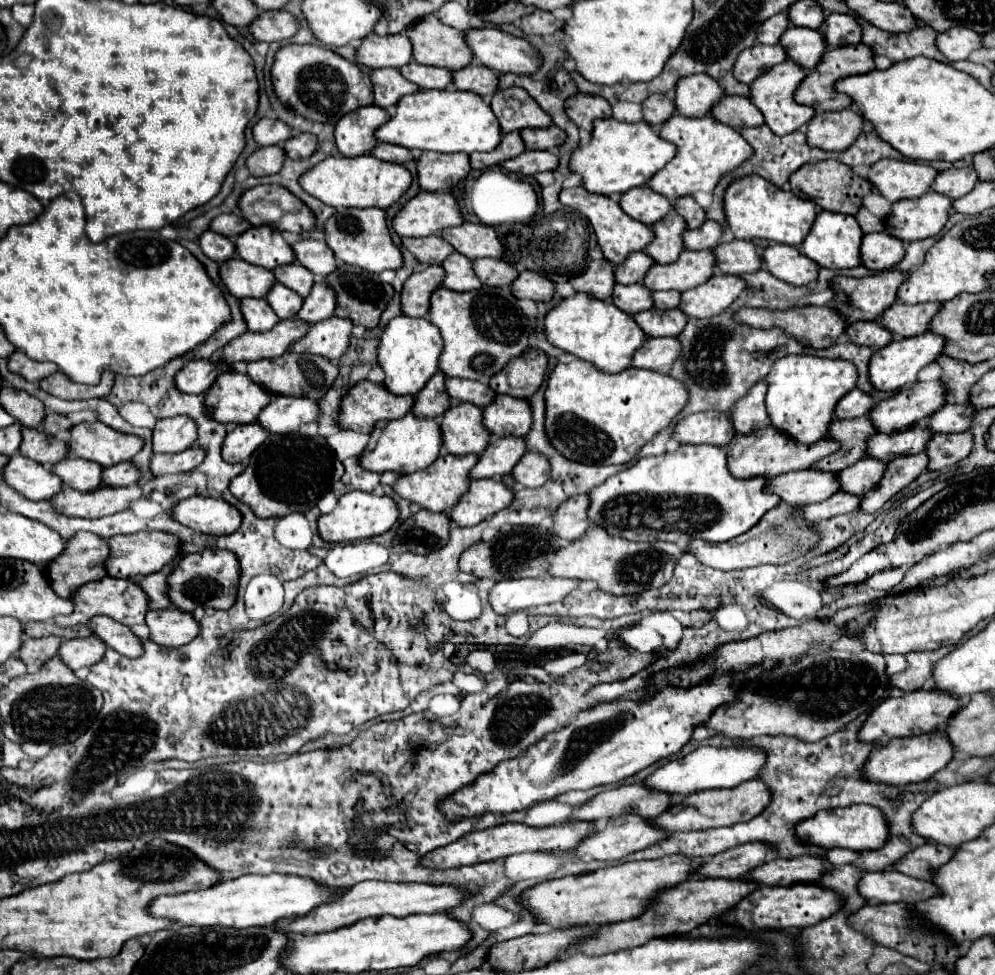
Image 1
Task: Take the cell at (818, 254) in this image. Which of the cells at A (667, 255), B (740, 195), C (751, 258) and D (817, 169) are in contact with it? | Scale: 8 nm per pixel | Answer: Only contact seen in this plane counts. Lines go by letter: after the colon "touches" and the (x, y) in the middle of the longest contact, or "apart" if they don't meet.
A: apart
B: touches (810, 229)
C: apart
D: touches (836, 211)

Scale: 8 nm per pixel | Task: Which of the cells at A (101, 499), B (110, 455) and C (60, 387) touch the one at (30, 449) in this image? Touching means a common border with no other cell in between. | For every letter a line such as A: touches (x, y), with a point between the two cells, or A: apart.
A: apart
B: touches (69, 445)
C: apart

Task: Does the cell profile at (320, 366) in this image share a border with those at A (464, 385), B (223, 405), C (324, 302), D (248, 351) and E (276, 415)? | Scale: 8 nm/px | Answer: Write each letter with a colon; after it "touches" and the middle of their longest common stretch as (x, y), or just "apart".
A: apart
B: touches (259, 385)
C: apart
D: touches (268, 357)
E: touches (296, 396)

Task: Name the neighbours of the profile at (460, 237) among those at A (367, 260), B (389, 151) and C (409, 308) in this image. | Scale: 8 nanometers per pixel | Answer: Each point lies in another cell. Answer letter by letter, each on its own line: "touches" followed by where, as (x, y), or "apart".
A: apart
B: apart
C: apart

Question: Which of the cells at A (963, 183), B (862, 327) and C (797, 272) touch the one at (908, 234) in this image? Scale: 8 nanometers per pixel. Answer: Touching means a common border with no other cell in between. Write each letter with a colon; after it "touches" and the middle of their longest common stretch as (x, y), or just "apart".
A: touches (943, 194)
B: apart
C: apart

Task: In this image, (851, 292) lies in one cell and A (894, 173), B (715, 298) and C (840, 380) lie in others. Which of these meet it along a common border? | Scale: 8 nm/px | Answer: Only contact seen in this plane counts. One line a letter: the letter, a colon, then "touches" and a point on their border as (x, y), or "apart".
A: apart
B: apart
C: apart

